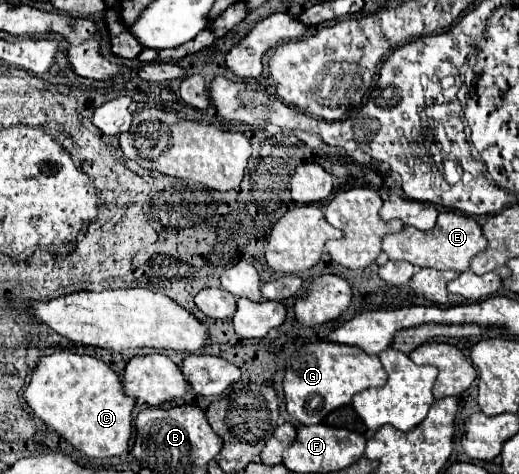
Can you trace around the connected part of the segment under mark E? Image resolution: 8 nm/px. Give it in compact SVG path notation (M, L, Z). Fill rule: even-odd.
M441 212L437 224L429 232L405 226L401 232L387 234L383 238L383 252L389 256L389 260L405 260L421 268L439 268L439 270L457 270L457 272L469 270L471 258L479 254L485 246L487 242L481 232L481 226L473 218L455 212Z

